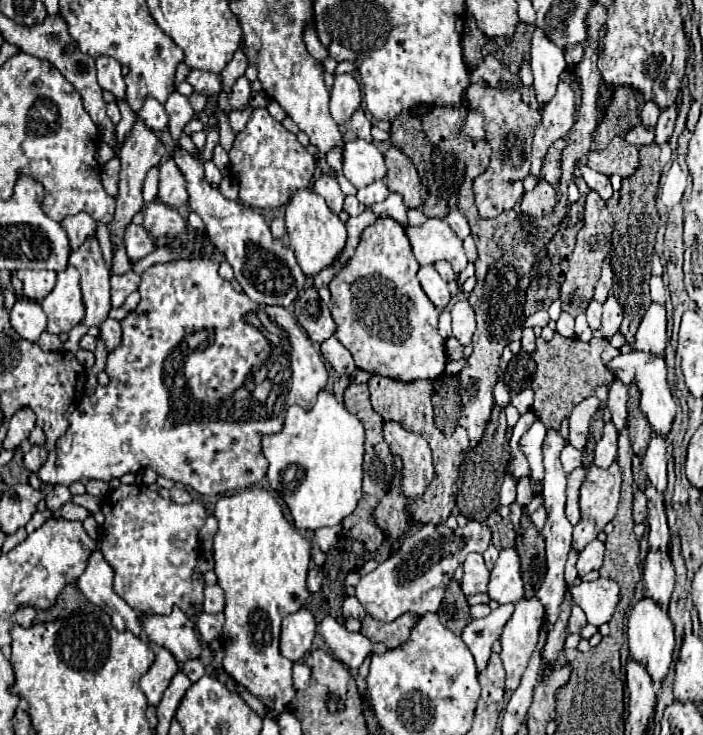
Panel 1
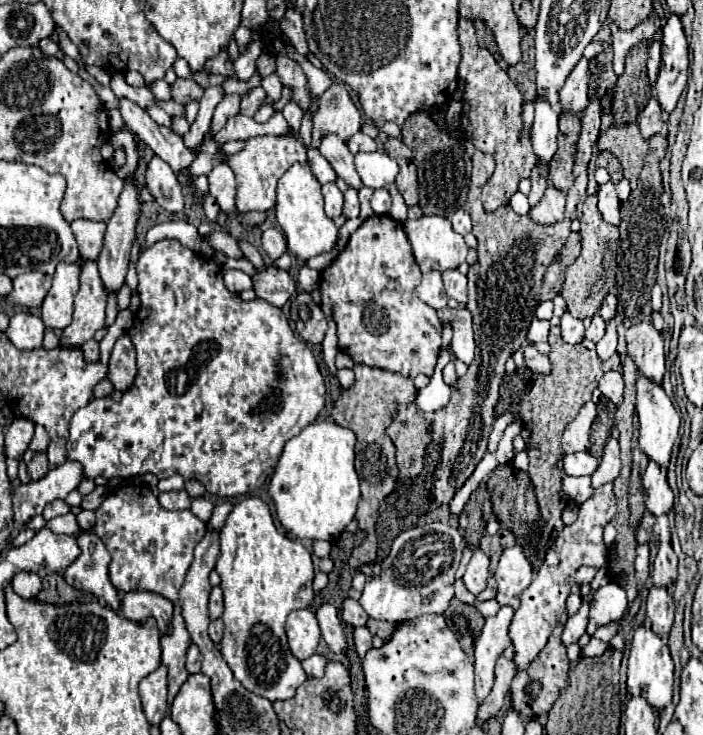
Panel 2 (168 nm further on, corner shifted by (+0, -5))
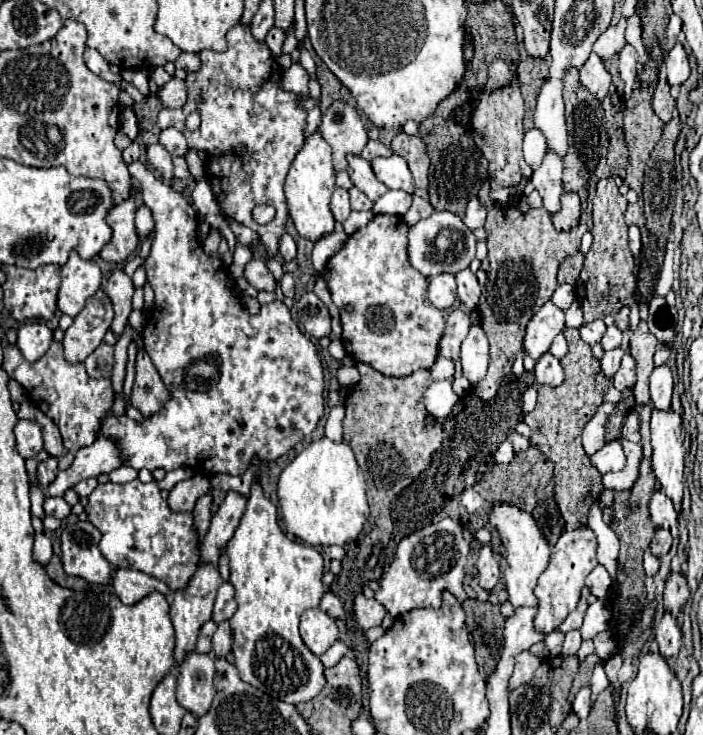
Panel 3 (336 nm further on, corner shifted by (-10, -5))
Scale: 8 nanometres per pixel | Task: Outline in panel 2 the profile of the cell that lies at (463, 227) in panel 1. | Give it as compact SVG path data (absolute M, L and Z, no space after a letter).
M458 210L452 214L452 228L454 232L466 236L468 232L472 232L472 222L470 222L470 216L464 212L464 210Z

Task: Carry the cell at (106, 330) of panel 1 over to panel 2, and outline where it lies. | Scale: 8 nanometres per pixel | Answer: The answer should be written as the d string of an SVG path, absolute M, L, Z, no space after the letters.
M124 334L114 344L108 364L108 380L116 390L124 392L134 382L134 376L136 376L136 350L130 338Z

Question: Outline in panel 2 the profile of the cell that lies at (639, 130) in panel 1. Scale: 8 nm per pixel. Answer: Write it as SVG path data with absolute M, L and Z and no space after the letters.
M650 98L646 108L638 116L638 128L640 128L640 134L646 140L650 140L654 134L660 132L660 128L662 128L662 118L660 116L662 116L662 110L660 110L658 100Z

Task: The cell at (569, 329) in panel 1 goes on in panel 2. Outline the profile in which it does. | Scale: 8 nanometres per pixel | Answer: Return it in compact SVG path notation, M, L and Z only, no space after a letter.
M568 312L560 318L560 328L562 328L562 338L568 344L580 344L584 340L584 326L580 320L570 316Z

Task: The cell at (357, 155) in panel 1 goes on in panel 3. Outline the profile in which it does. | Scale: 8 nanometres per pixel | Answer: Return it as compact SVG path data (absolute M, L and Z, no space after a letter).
M392 154L388 158L376 158L372 160L374 174L380 182L384 182L390 190L404 190L414 192L414 178L408 170L408 164L398 154Z

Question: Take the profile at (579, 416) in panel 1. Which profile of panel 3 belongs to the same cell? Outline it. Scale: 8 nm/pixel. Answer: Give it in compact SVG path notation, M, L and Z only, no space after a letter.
M604 402L598 408L598 412L594 414L594 418L586 424L586 428L582 432L582 446L584 446L584 450L586 450L588 456L592 456L594 452L598 452L606 444L606 440L604 440L604 424L606 424L606 420L608 420L608 416L610 416L610 412L614 408L616 408L616 404Z

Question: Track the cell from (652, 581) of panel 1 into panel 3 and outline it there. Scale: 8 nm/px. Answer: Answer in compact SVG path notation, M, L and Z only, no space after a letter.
M668 612L664 614L660 624L654 628L654 634L656 634L656 644L658 644L662 658L670 660L670 658L678 656L678 650L682 644L682 632L676 626L676 620L672 618L672 614L668 614Z

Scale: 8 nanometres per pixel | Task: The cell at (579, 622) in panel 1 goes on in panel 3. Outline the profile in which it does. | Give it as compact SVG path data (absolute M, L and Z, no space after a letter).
M572 630L566 634L564 638L564 646L562 646L562 656L574 656L578 652L582 644L582 638L580 638L580 632L578 630Z

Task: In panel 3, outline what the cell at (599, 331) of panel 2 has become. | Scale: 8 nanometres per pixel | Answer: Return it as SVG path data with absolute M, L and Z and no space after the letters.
M608 326L604 338L602 338L602 348L604 350L614 350L614 348L620 348L622 346L622 332L616 328L616 326Z

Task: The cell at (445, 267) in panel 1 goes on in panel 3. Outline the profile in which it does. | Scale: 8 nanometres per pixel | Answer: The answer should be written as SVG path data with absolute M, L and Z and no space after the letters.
M468 268L458 272L456 282L458 282L458 298L460 298L460 302L470 310L477 308L478 298L480 298L480 286L478 286L478 280L474 276L474 272L470 272Z

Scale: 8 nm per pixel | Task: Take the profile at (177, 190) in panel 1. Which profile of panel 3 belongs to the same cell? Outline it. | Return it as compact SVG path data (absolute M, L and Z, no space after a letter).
M150 144L148 148L146 148L146 154L148 154L148 164L156 170L156 172L160 172L160 176L164 178L164 180L172 180L174 176L172 176L172 156L170 156L170 152L162 146L162 144Z

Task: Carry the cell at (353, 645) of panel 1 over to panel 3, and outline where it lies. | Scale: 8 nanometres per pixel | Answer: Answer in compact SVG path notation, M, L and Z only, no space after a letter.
M326 592L322 596L322 602L320 602L320 610L326 612L330 618L344 618L344 608L342 608L342 602L338 600L338 596L334 596L332 592Z

